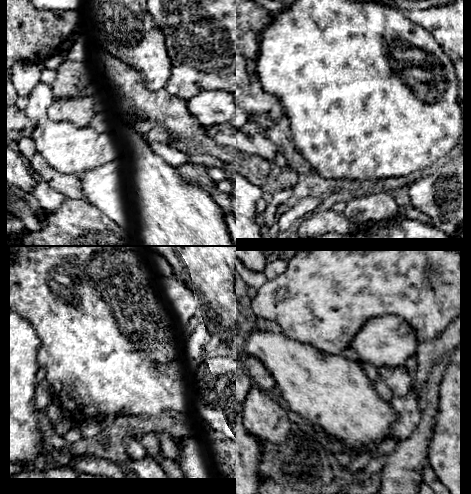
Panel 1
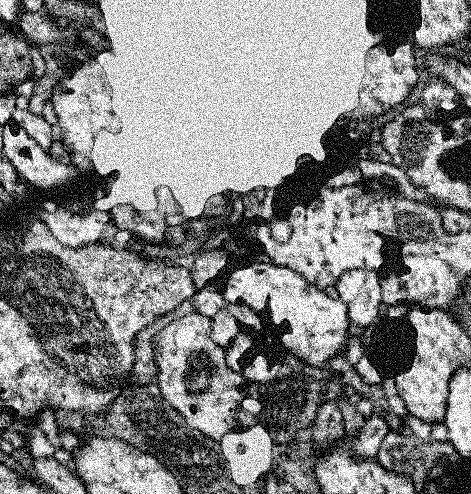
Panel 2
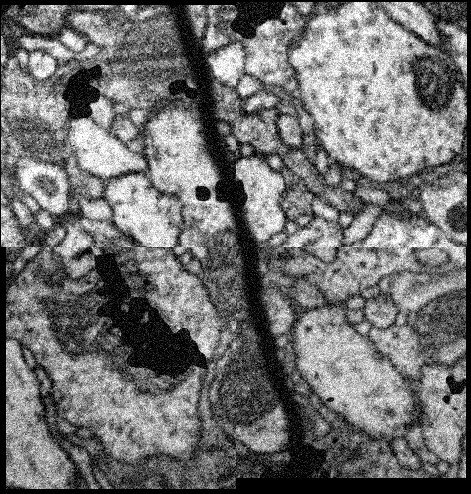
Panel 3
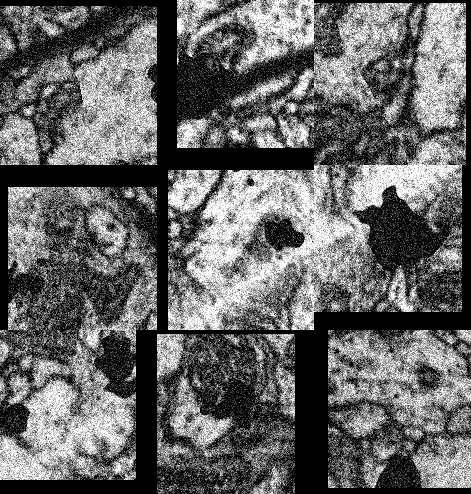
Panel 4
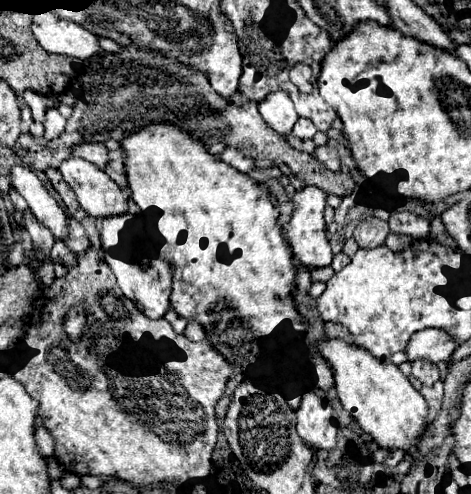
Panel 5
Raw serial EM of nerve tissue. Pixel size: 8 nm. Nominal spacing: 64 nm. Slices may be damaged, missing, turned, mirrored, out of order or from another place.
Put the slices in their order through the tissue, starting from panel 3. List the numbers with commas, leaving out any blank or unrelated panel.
3, 4, 5, 1, 2

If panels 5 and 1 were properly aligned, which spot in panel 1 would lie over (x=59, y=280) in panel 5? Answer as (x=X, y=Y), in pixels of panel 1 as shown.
(x=47, y=236)

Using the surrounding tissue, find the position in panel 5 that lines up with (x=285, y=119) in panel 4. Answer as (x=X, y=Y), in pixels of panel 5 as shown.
(x=378, y=220)

